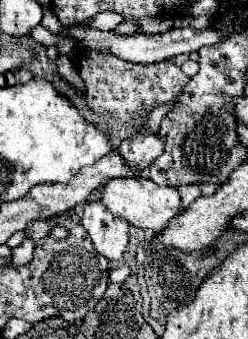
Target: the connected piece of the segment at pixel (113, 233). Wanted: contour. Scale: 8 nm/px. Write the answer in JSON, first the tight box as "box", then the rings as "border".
{"box":[82,201,128,261],"border":[[[92,201],[84,207],[82,221],[88,231],[96,251],[100,251],[110,261],[120,261],[128,245],[128,223],[120,217],[114,217],[102,201]]]}

